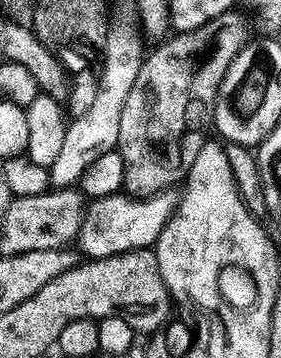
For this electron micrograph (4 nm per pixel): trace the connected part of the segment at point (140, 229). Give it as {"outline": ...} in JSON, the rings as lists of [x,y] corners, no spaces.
{"outline":[[[122,191],[107,197],[93,198],[85,206],[82,222],[78,227],[77,248],[90,259],[107,257],[132,249],[151,248],[158,240],[158,235],[166,225],[166,220],[173,212],[175,204],[175,194],[170,191],[155,193],[152,197],[144,198],[132,197]]]}

